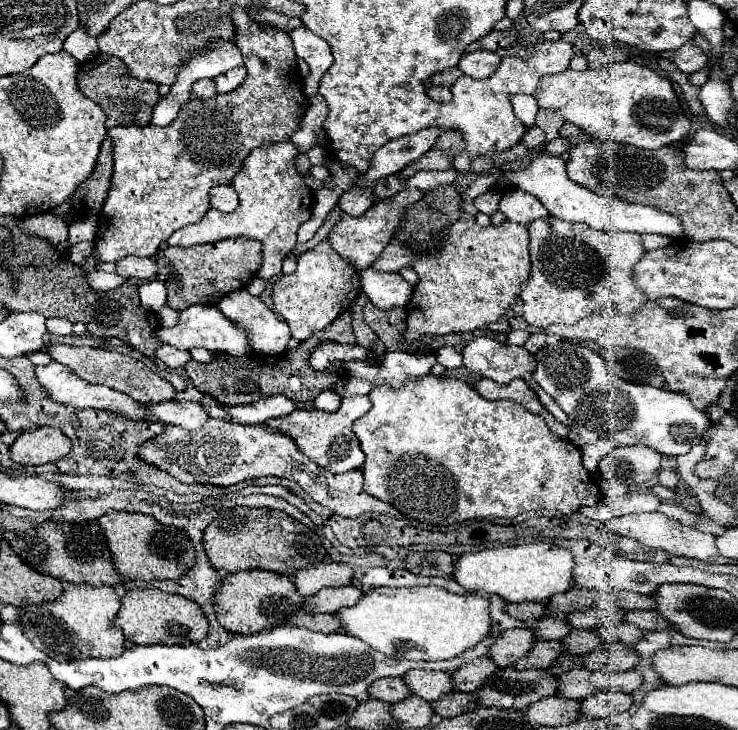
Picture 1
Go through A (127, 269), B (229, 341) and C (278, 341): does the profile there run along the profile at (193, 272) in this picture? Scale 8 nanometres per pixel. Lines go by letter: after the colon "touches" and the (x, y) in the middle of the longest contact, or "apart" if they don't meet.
A: touches (157, 267)
B: touches (198, 304)
C: touches (230, 293)

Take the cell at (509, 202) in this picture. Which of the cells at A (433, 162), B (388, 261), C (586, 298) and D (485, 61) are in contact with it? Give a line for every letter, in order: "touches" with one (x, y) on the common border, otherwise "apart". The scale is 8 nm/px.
A: apart
B: touches (516, 222)
C: touches (537, 219)
D: apart

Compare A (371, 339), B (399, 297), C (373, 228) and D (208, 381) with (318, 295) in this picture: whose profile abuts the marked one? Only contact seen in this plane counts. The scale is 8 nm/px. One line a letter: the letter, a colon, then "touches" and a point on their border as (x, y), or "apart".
A: touches (354, 301)
B: touches (360, 282)
C: touches (341, 256)
D: touches (324, 327)

